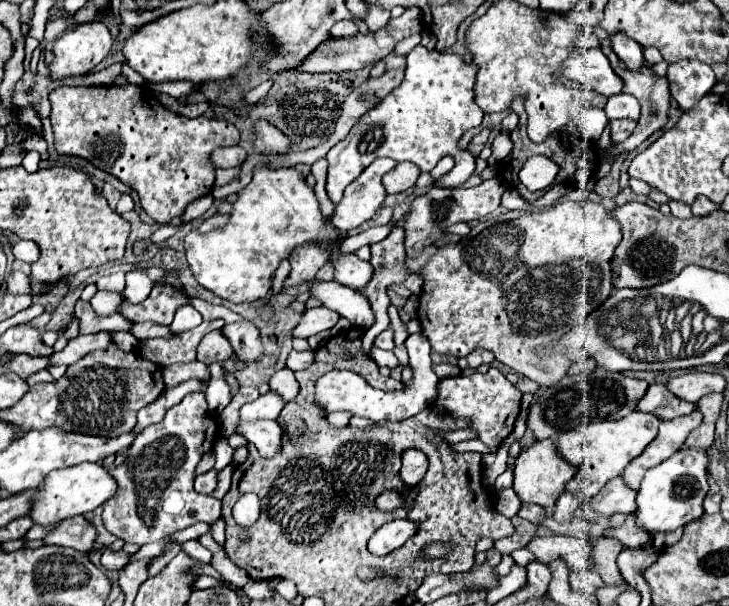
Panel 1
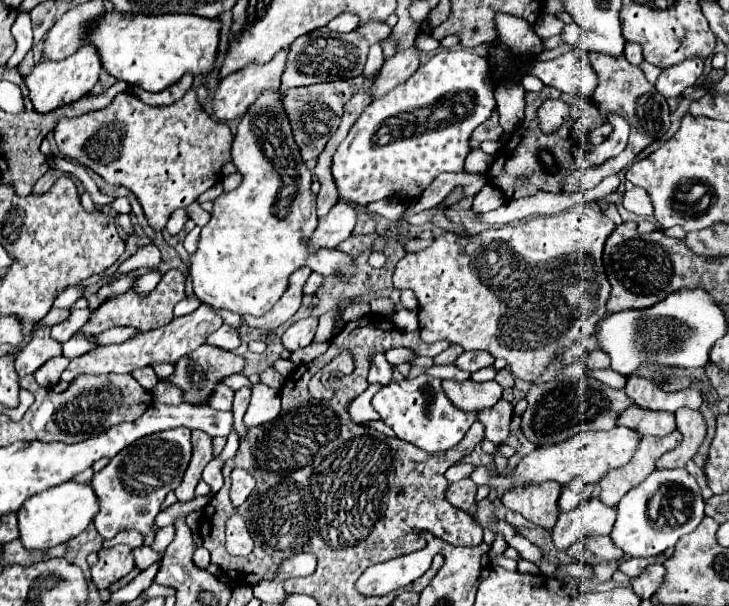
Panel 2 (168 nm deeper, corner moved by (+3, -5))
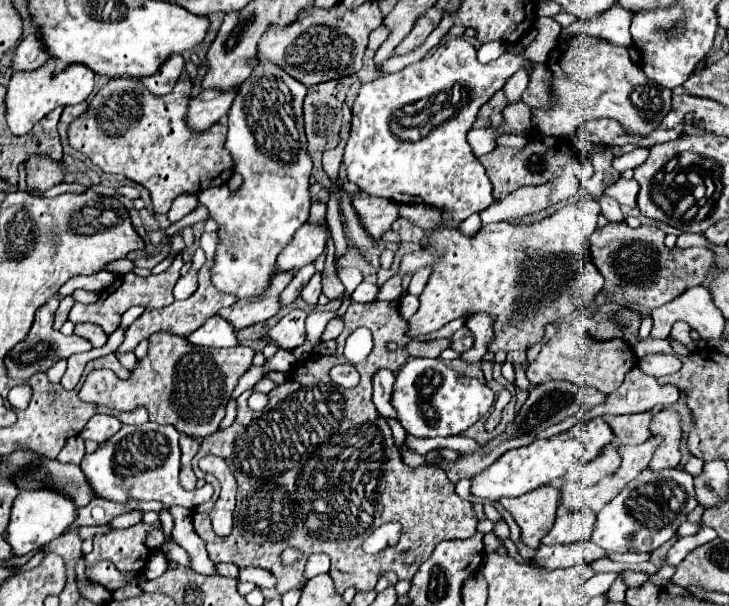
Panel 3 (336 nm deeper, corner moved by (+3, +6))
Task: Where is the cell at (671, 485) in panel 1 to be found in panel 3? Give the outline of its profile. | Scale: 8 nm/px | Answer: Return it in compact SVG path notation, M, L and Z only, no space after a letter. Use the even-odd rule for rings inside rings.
M643 470L635 480L631 480L615 500L603 506L597 514L591 540L601 546L607 554L611 552L653 552L667 540L671 540L687 520L687 514L697 506L693 492L693 476L683 470Z

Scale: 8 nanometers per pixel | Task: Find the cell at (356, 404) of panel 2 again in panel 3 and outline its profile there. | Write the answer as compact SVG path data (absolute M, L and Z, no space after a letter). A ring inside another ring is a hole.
M390 418L389 420L387 420L387 422L389 426L391 427L392 436L395 440L395 445L401 451L401 445L405 440L406 432L397 420Z

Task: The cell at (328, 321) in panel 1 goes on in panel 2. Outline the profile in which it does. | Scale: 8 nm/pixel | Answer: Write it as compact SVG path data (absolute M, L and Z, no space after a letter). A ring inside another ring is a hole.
M307 317L307 319L301 319L297 323L293 323L281 337L283 345L289 349L289 351L295 351L295 349L301 349L301 347L307 347L313 337L315 337L315 331L317 331L317 317Z

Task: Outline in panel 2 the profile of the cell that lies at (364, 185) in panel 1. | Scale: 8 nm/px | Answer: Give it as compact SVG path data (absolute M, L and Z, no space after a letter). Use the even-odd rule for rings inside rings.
M335 203L335 207L323 219L319 219L317 231L311 239L313 247L333 249L341 241L345 241L357 223L357 213L359 207L355 203Z

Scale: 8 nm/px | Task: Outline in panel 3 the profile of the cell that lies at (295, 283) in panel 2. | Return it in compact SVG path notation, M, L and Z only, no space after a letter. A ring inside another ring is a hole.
M279 272L277 276L273 276L273 280L269 282L269 286L263 294L249 298L249 300L237 300L233 306L217 312L217 316L225 318L235 330L269 320L271 316L275 316L279 312L279 308L281 308L279 294L283 292L285 284L289 284L293 274L295 272Z

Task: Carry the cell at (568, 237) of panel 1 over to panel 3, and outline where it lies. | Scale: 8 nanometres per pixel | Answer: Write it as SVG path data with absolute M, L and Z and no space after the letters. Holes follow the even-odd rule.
M581 200L537 224L519 226L513 222L497 222L483 226L473 238L467 238L455 228L441 228L441 212L437 208L417 203L401 204L399 215L431 232L433 240L427 250L403 256L399 274L385 282L377 298L397 300L403 292L401 284L405 272L413 274L417 268L431 264L431 278L419 296L421 306L413 318L409 318L409 330L405 332L409 338L435 332L455 318L487 312L495 318L495 340L489 352L527 350L543 338L545 324L567 318L585 304L593 304L601 290L605 280L597 274L595 266L591 302L587 302L581 278L585 264L591 262L587 240L597 228L599 212L597 200Z

